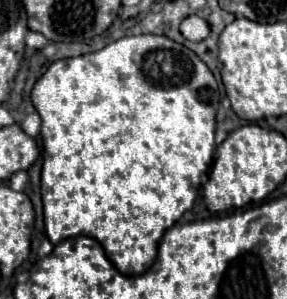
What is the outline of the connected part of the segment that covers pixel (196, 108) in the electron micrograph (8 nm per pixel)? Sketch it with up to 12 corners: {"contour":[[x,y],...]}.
{"contour":[[124,36],[50,64],[50,242],[148,272],[212,164],[192,50]]}

